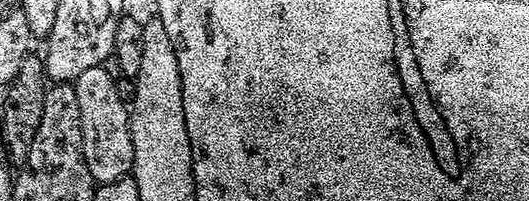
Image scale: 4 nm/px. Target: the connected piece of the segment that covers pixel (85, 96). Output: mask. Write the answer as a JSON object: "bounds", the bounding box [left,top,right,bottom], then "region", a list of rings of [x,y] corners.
{"bounds":[73,65,135,184],"region":[[[102,65],[86,69],[73,80],[75,97],[79,97],[79,121],[83,133],[83,157],[94,184],[111,183],[126,178],[133,170],[135,149],[129,128],[130,108],[121,100],[121,91],[113,80],[114,72]]]}

